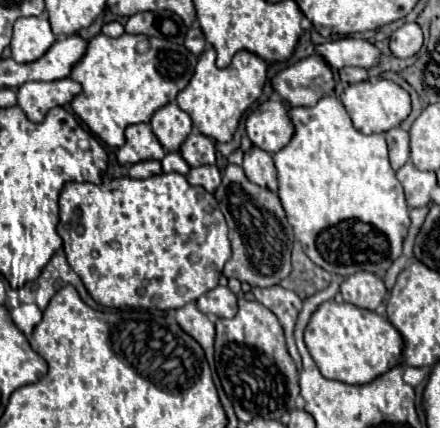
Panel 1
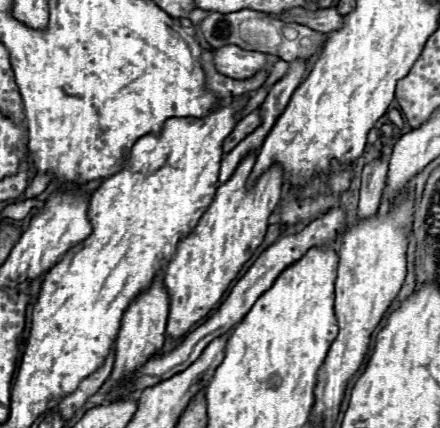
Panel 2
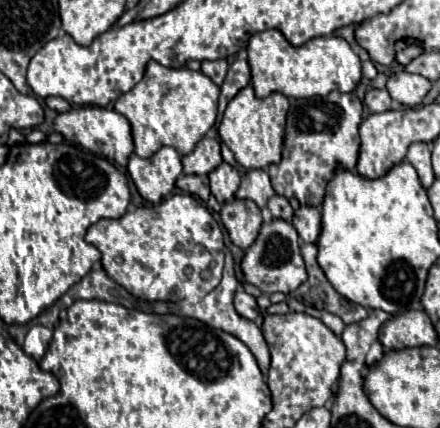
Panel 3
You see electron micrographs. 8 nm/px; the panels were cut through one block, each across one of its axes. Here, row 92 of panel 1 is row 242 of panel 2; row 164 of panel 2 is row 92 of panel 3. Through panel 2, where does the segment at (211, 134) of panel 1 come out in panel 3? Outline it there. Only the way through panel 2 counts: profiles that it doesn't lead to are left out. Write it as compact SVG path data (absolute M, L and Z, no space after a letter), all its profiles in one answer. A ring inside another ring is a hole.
M246 86L228 102L218 126L218 134L222 142L232 150L236 162L242 164L246 170L268 168L272 162L280 162L286 112L288 98L284 94L272 92L266 98L256 98L252 86Z

